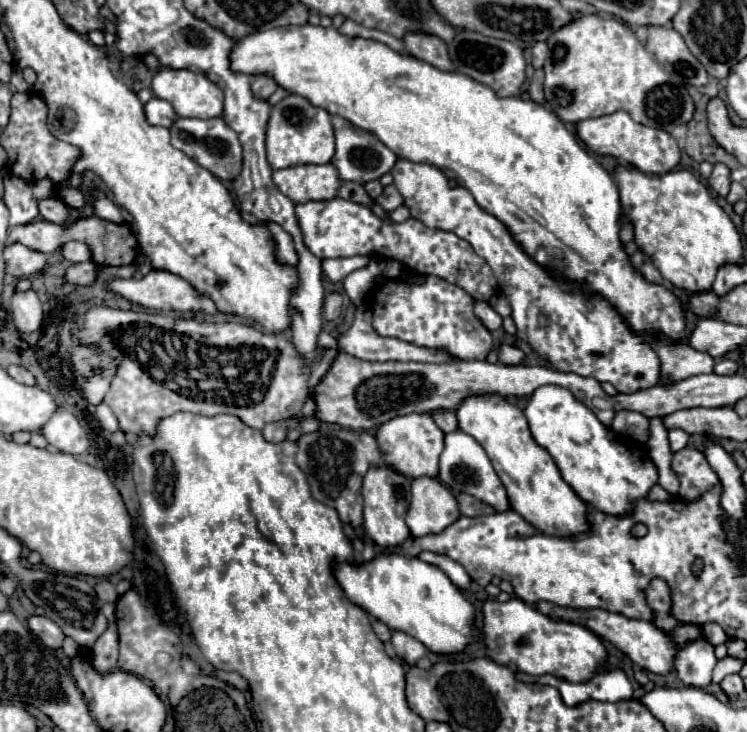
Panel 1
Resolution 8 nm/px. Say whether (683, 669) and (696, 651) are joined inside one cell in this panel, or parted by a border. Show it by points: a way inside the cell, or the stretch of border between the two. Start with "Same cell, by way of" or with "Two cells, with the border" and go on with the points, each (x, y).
Same cell, by way of (684, 658)

